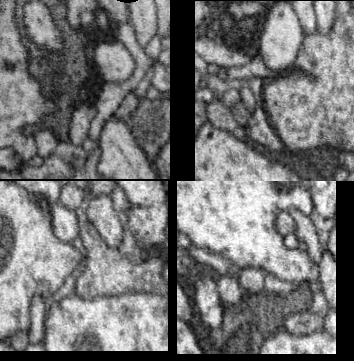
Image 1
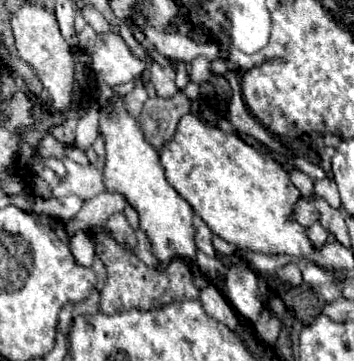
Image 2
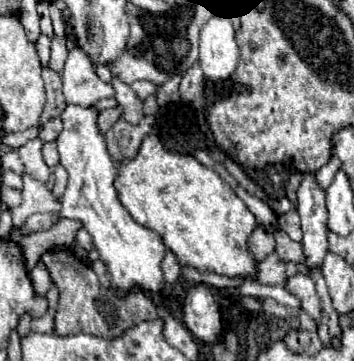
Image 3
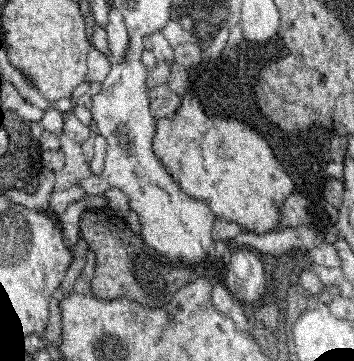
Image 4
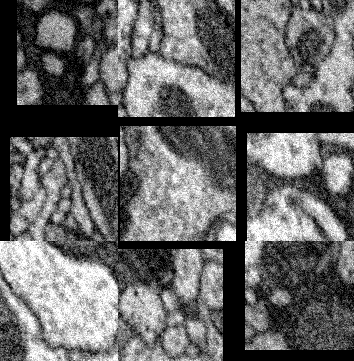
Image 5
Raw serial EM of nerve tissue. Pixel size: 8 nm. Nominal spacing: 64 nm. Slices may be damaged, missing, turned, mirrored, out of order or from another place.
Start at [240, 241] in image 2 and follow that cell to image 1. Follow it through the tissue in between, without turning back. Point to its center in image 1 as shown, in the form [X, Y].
[224, 202]

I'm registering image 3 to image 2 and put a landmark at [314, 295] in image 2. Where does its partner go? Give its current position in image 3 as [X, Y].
[272, 324]

